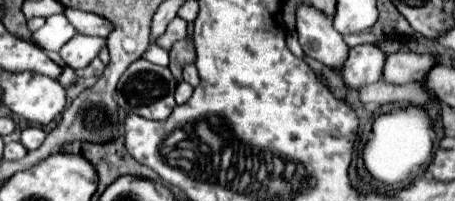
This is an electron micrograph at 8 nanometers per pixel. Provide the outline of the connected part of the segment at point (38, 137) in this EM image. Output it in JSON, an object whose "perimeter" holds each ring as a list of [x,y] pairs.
{"perimeter":[[[27,126],[27,128],[21,130],[21,144],[27,150],[37,150],[43,144],[45,136],[47,136],[47,132],[43,128],[39,128],[39,126]]]}

